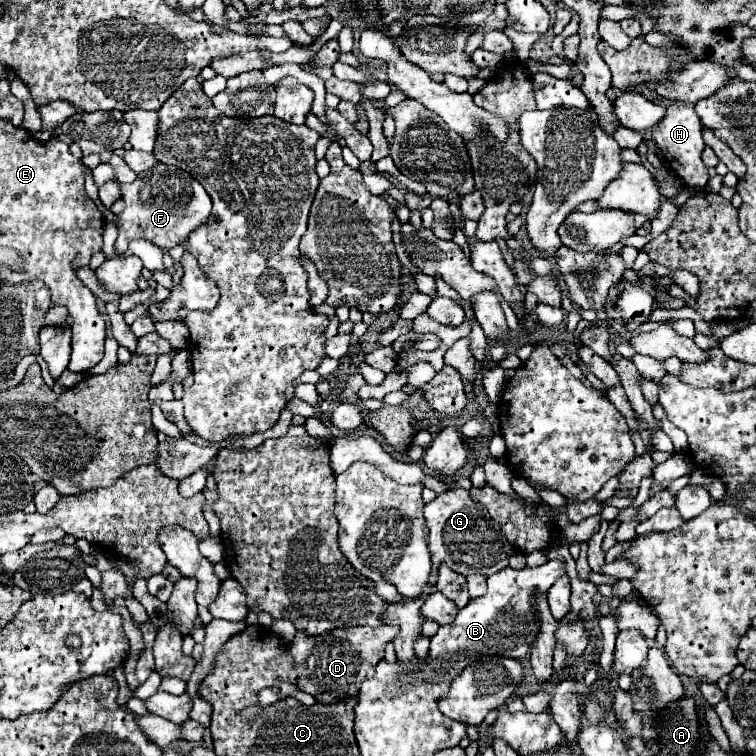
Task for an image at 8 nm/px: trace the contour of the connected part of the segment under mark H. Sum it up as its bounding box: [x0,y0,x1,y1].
[650,103,710,189]

